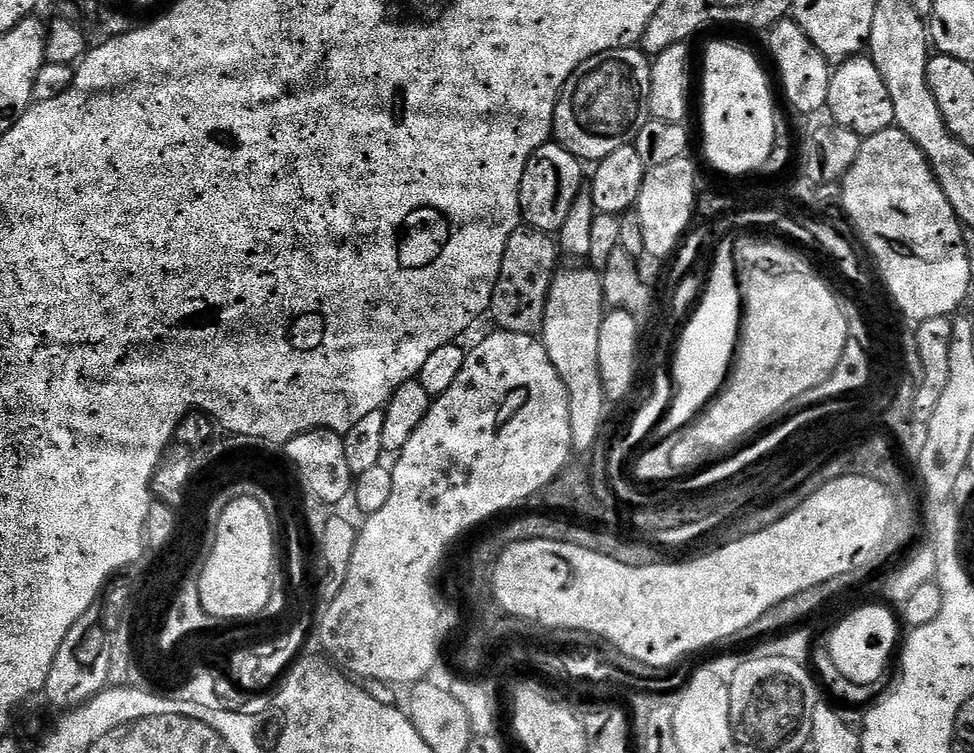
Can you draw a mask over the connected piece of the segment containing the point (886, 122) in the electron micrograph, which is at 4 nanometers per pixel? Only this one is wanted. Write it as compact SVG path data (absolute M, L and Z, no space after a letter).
M851 56L849 60L835 65L830 78L826 112L836 119L833 121L839 127L850 130L861 138L873 136L895 125L894 102L890 102L886 82L882 82L882 74L878 74L878 66L874 66L871 56Z

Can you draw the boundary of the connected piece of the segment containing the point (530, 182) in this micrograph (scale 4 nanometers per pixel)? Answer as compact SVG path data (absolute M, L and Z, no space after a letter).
M549 142L542 145L530 158L530 162L525 164L522 174L522 186L518 189L518 212L523 223L529 228L536 228L540 232L549 234L559 233L560 228L570 218L570 210L574 207L574 202L580 192L586 188L586 168L585 165L570 150L566 150L561 144Z

